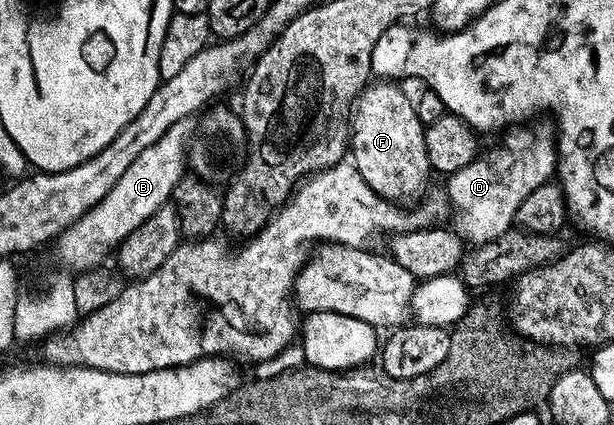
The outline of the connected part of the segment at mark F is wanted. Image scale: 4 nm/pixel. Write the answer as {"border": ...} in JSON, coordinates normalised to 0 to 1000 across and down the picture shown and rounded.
{"border":[[[609,191],[590,207],[573,252],[573,325],[567,355],[572,367],[577,362],[577,395],[614,459],[661,482],[666,468],[679,471],[695,447],[694,428],[704,414],[704,395],[691,341],[694,304],[681,273],[676,235],[668,235],[645,198],[642,191]]]}

